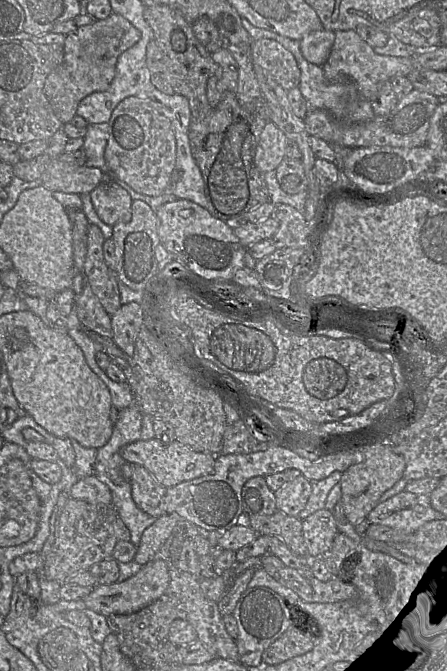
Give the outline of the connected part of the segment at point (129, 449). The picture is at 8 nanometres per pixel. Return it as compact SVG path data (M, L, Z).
M156 438L150 440L140 439L127 444L122 448L121 455L127 462L145 467L158 482L166 487L175 486L184 481L213 473L216 460L216 455L195 451L177 441L171 444L164 444Z

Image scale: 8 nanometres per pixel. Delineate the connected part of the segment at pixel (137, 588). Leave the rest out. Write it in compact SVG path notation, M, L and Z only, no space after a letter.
M153 559L134 576L123 582L107 585L97 585L83 598L87 609L93 610L104 616L111 614L132 614L147 607L160 598L170 583L170 568L165 561Z

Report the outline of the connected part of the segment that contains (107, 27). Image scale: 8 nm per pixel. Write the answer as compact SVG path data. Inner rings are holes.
M112 12L102 20L78 28L66 35L62 63L46 78L44 93L56 117L63 123L77 115L82 99L94 92L107 90L115 76L119 56L140 40L141 34L127 19Z

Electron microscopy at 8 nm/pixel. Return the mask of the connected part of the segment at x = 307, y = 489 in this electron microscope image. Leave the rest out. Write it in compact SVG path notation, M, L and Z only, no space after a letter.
M304 475L293 478L276 492L277 509L290 516L298 516L306 507L314 482Z

